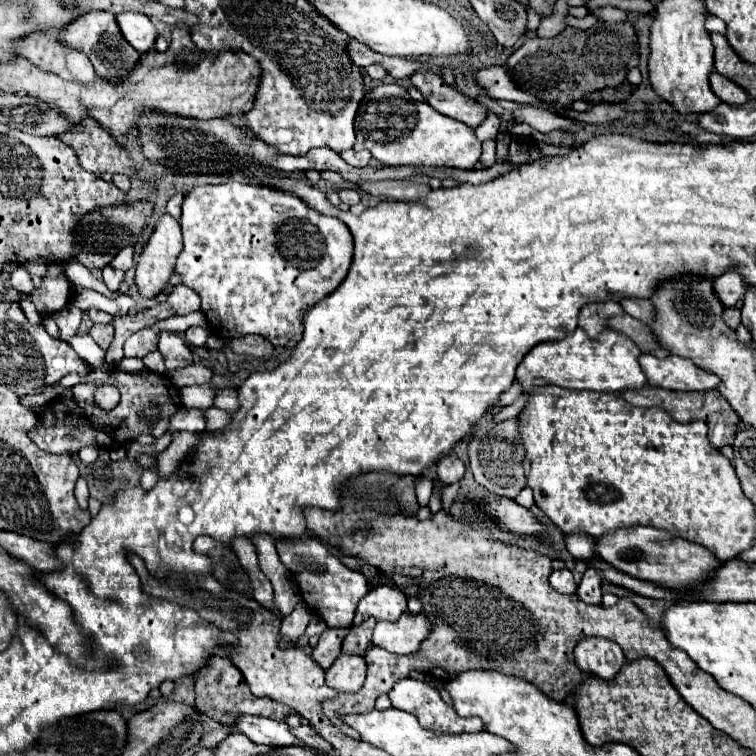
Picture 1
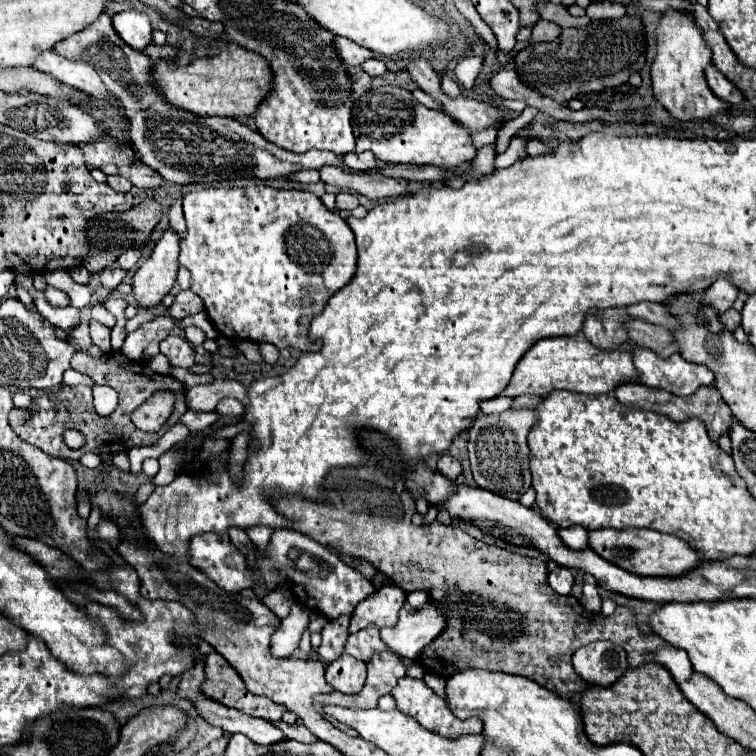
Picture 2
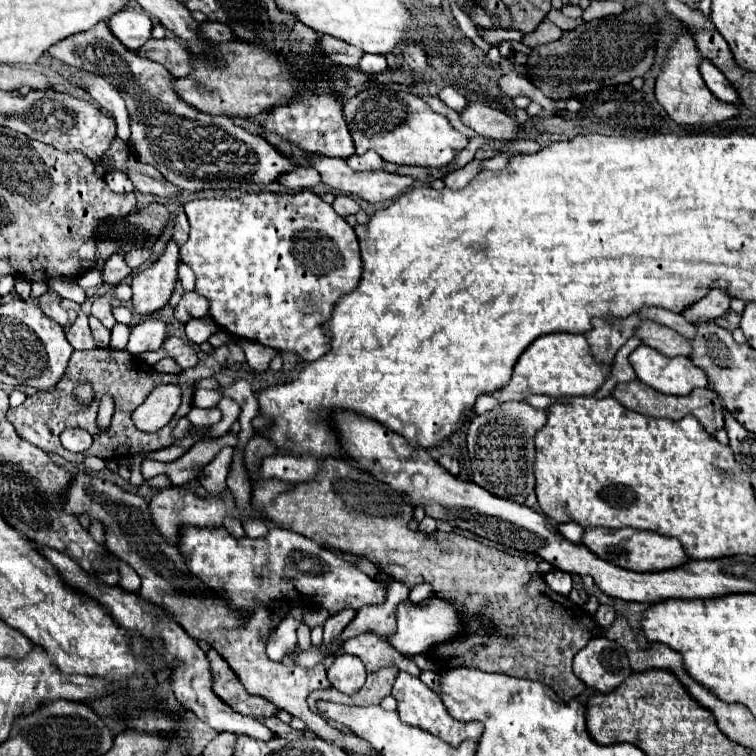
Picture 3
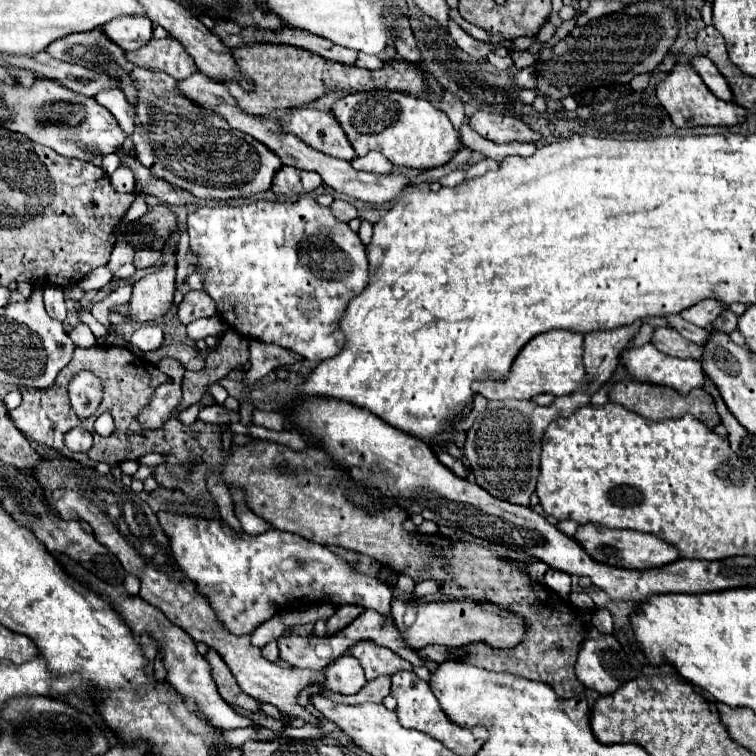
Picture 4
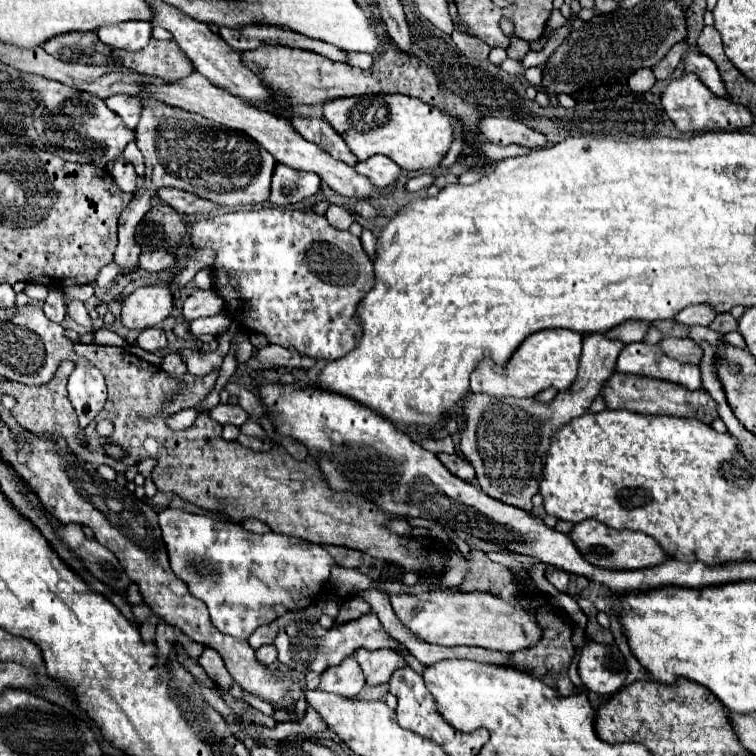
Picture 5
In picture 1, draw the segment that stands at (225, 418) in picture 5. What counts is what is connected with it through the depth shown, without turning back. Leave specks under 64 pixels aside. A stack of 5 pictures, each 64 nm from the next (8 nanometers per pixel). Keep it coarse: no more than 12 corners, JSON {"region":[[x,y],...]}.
{"region":[[180,406],[170,416],[168,432],[204,432],[200,410]]}

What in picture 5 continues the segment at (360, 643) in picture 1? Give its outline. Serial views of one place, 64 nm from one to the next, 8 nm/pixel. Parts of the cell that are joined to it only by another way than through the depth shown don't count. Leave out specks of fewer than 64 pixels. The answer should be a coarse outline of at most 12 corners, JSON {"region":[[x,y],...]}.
{"region":[[360,648],[354,658],[368,686],[388,682],[406,666],[396,650]]}

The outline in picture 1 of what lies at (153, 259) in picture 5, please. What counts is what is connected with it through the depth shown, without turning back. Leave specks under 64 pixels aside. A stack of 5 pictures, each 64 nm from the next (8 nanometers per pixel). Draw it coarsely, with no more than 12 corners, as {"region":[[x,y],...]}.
{"region":[[124,246],[110,268],[128,270],[134,264],[134,248]]}

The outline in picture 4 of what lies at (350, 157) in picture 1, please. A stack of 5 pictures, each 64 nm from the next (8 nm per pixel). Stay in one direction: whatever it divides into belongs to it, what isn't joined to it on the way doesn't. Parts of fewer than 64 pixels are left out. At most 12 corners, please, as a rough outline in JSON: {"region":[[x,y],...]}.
{"region":[[368,152],[364,158],[354,158],[356,170],[374,174],[392,172],[380,152]]}

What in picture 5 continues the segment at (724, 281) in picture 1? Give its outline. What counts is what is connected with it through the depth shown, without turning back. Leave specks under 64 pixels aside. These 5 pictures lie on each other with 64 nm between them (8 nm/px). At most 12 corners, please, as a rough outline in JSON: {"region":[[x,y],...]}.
{"region":[[708,304],[684,308],[676,322],[708,326],[716,310]]}

